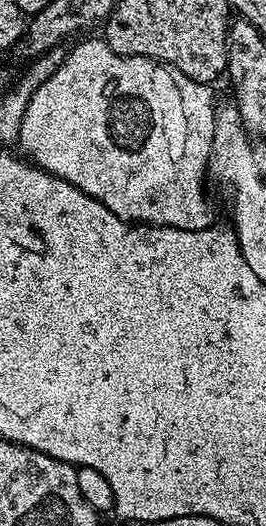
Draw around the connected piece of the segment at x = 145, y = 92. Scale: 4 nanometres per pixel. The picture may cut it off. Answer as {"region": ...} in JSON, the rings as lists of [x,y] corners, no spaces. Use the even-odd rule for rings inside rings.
{"region":[[[103,38],[88,40],[84,48],[76,48],[72,53],[69,51],[64,61],[58,66],[58,70],[54,70],[54,74],[50,74],[50,78],[42,82],[38,90],[34,90],[26,106],[26,114],[22,114],[18,144],[19,147],[24,147],[23,155],[37,168],[78,186],[78,190],[102,202],[102,206],[118,214],[118,218],[172,228],[177,232],[202,232],[211,225],[208,223],[212,220],[212,214],[208,210],[208,200],[204,197],[204,176],[206,180],[208,160],[212,157],[213,126],[216,113],[214,107],[212,108],[212,90],[209,85],[199,84],[196,80],[179,72],[171,64],[149,60],[146,56],[120,56],[114,50],[110,50],[110,46]]]}

